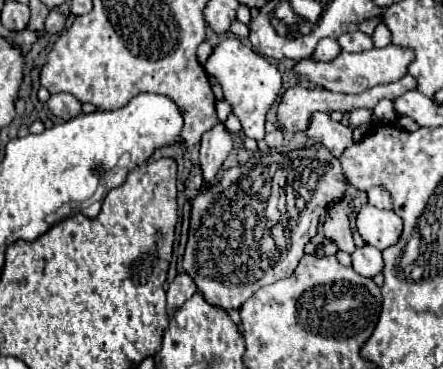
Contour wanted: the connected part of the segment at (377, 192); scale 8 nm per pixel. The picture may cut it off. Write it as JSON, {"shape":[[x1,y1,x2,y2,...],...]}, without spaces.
{"shape":[[380,186,368,190,368,202,370,202,372,206,376,206,376,208,392,210,392,196,390,196,384,188,380,188]]}

